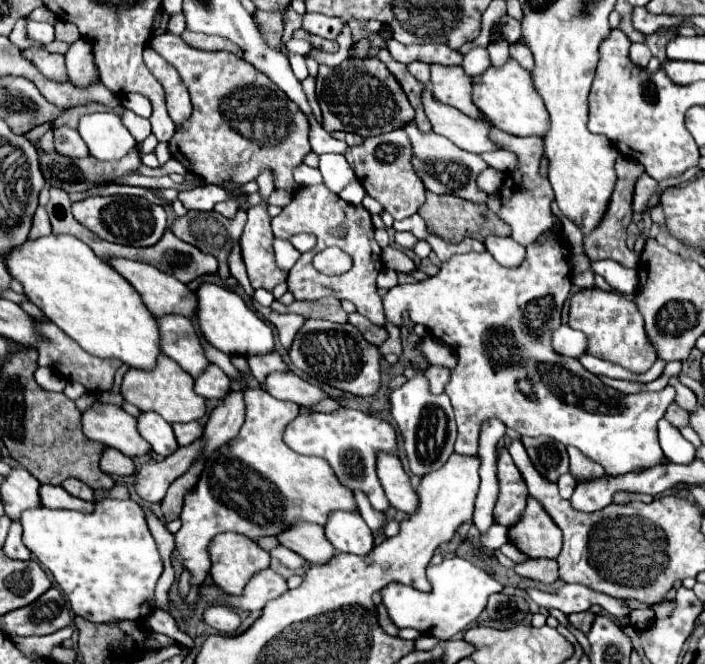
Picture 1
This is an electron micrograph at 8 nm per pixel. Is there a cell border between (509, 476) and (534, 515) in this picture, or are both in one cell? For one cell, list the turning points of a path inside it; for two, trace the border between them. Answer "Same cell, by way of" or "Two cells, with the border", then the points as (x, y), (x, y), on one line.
Two cells, with the border (509, 528), (512, 527), (512, 525), (515, 524), (515, 522), (518, 522), (520, 520), (520, 517), (522, 517), (522, 513), (526, 508), (529, 496)

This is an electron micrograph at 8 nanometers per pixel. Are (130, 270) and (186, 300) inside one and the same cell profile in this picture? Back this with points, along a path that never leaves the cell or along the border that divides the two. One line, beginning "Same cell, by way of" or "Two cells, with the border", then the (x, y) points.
Same cell, by way of (161, 281)

